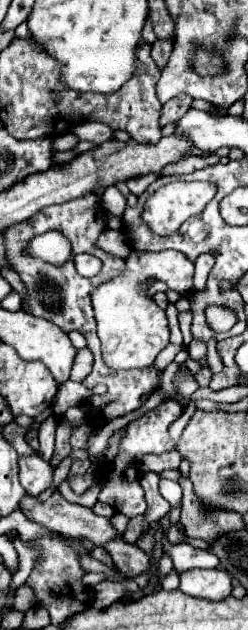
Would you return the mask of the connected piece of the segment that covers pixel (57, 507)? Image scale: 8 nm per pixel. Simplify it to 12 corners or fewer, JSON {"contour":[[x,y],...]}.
{"contour":[[27,495],[19,511],[51,531],[105,545],[109,519],[65,501]]}

